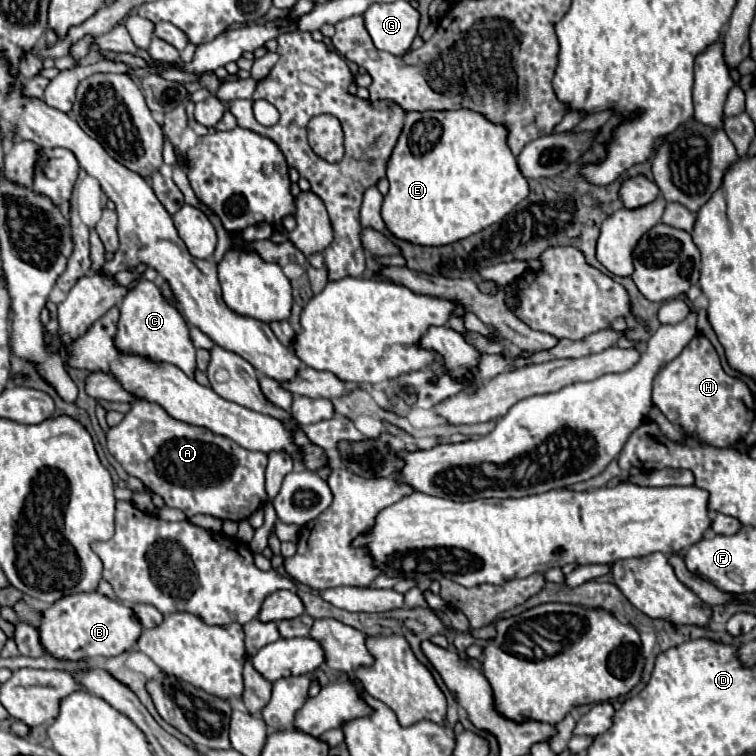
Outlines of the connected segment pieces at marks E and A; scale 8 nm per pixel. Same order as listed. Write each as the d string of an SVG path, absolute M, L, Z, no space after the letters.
M470 109L456 111L410 111L404 129L388 161L390 191L384 197L382 219L398 237L416 245L446 245L466 239L492 223L504 219L520 201L528 197L528 181L518 171L518 163L506 145L508 127L490 123L482 113Z
M132 403L132 409L126 413L126 417L106 431L106 439L110 455L126 469L128 475L138 477L146 489L160 495L168 507L184 511L186 517L204 513L218 519L242 521L270 501L264 489L266 455L260 451L246 451L232 439L222 439L222 435L206 431L206 427L190 427L190 423L178 423L178 419L170 419L170 415L166 415L166 411L162 411L162 407L156 403Z

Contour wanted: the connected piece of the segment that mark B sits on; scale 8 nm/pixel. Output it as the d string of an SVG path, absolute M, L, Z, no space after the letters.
M98 591L82 593L82 595L66 595L66 599L58 599L52 603L42 617L40 639L46 651L50 651L58 659L80 661L82 657L114 657L128 649L132 649L142 633L142 625L134 611L106 595L98 595Z

